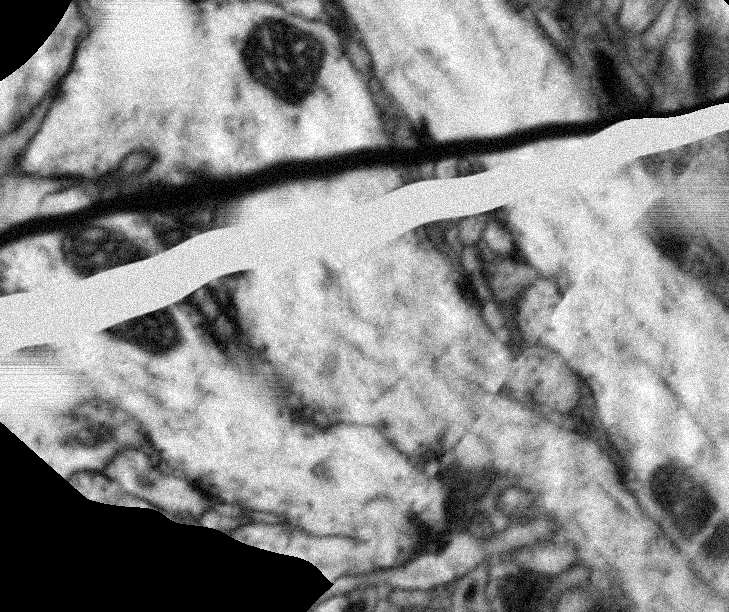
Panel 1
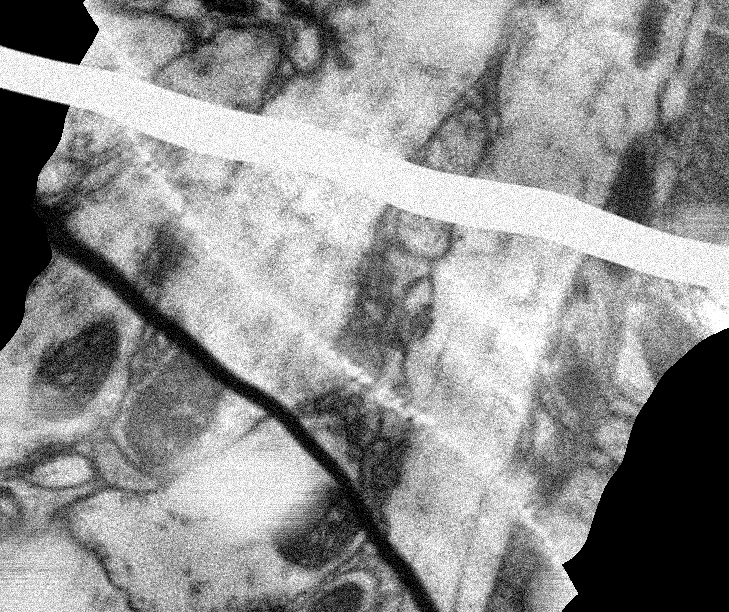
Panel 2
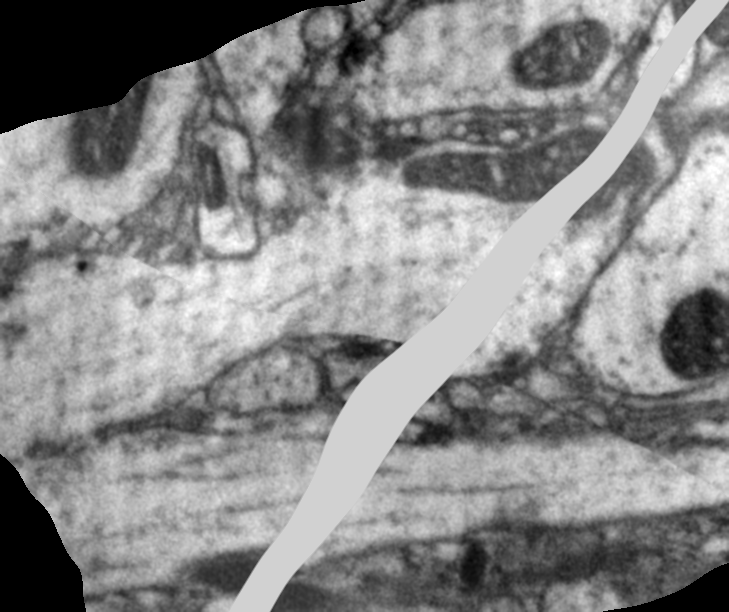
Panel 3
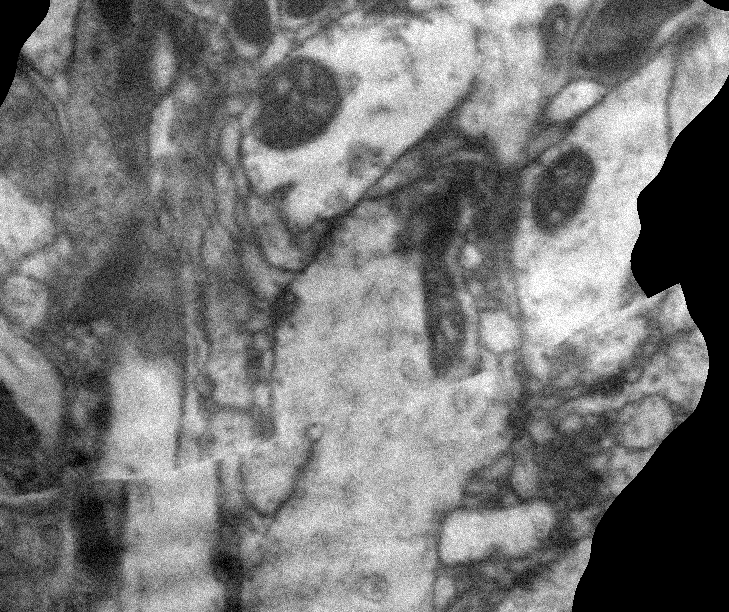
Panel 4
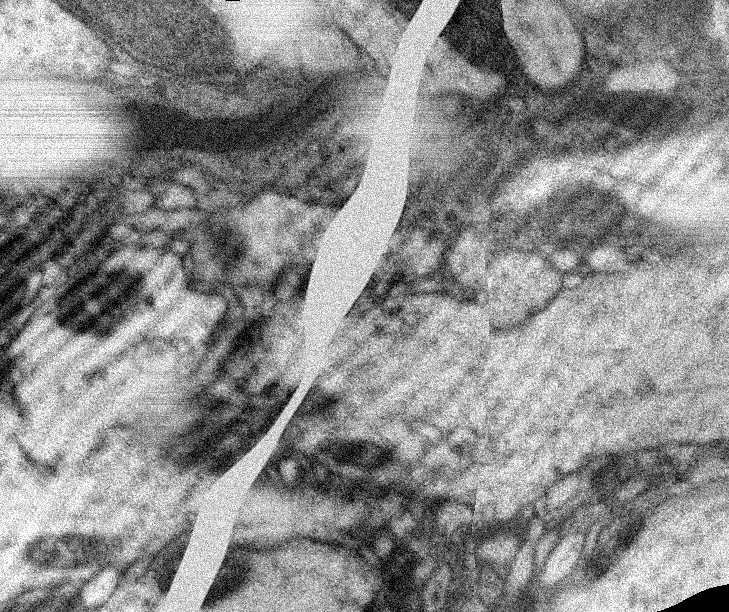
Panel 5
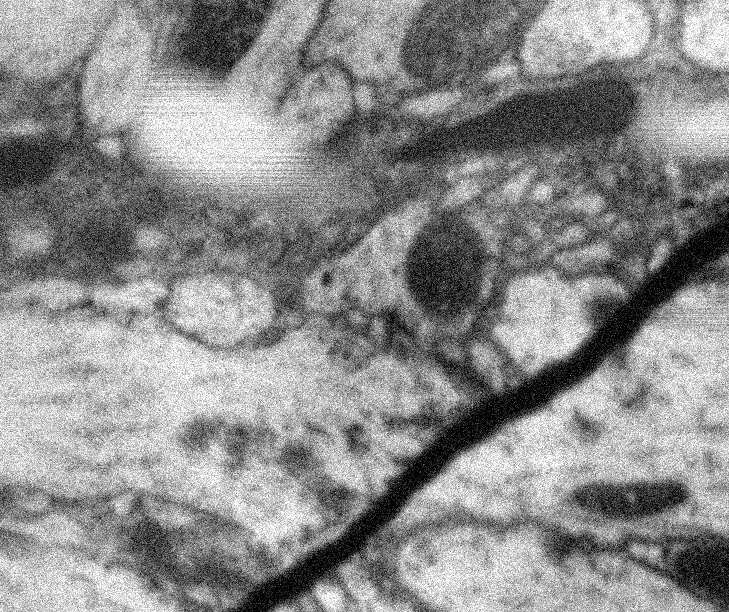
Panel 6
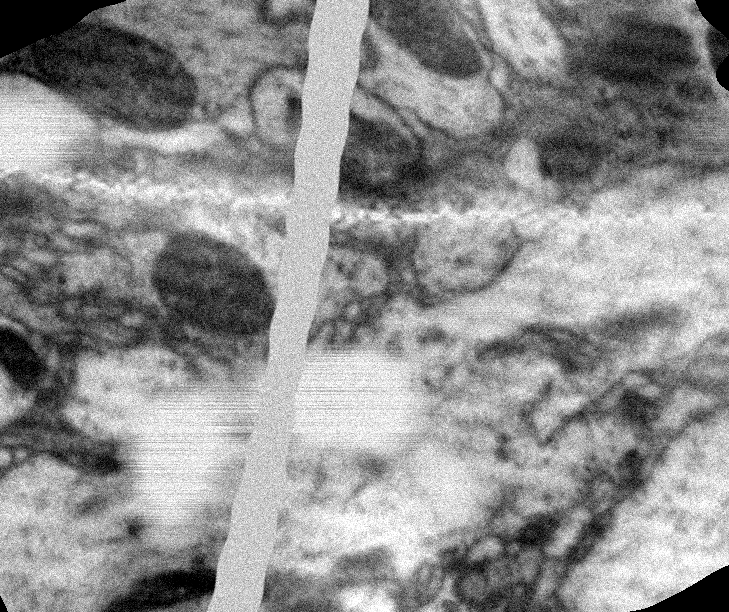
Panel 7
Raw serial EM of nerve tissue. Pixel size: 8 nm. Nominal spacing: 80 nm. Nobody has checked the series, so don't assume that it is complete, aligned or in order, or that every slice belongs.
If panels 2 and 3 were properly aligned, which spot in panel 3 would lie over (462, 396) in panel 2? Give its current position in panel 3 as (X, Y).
(497, 482)

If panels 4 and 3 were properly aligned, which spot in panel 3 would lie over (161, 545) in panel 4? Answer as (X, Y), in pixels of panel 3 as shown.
(199, 502)

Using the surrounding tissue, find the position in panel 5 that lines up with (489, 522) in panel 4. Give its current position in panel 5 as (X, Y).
(578, 501)

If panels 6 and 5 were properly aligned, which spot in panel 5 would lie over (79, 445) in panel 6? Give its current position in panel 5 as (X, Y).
(667, 394)

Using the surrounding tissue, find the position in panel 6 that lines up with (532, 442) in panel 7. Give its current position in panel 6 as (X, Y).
(257, 520)

